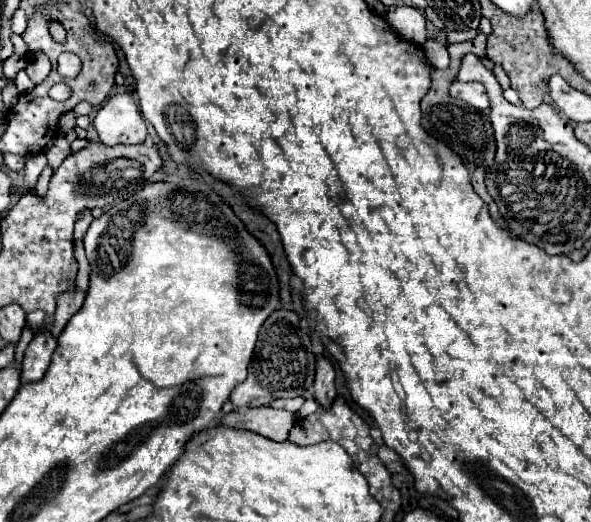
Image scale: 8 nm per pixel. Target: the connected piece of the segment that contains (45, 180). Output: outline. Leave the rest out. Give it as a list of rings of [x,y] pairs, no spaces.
[[[47,165],[40,174],[37,185],[35,187],[35,191],[38,195],[43,195],[47,191],[49,181],[52,175],[53,170],[50,168],[50,166]]]

